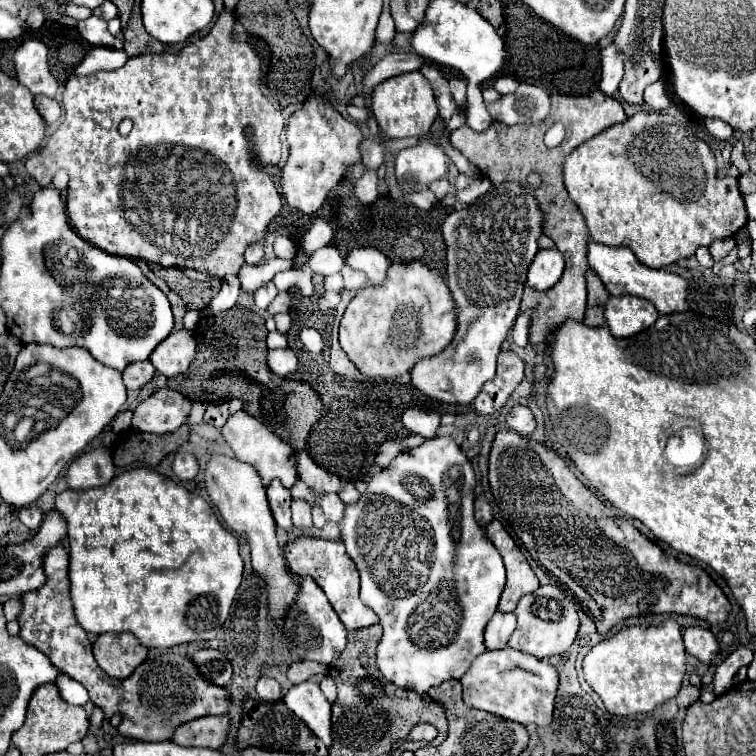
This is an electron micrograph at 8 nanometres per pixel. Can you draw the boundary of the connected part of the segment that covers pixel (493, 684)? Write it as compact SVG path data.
M508 646L502 650L488 650L472 662L460 682L464 688L464 704L470 708L480 708L520 724L534 722L536 726L548 726L552 722L558 672L550 662L532 658L532 654Z

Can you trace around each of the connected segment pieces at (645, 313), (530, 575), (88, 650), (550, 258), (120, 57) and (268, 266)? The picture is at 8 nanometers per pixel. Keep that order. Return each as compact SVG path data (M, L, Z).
M610 296L604 314L608 328L616 338L634 336L650 328L658 318L656 306L638 296Z
M492 520L486 526L486 534L492 540L492 544L498 548L500 556L504 558L504 566L506 566L506 574L508 574L506 588L500 596L498 610L500 612L514 612L518 600L524 594L530 594L532 590L536 590L540 586L538 578L536 578L532 566L528 564L526 556L522 554L522 550L514 544L512 536L504 530L500 520Z
M62 544L52 546L44 558L42 558L42 566L44 566L44 574L46 574L46 584L34 592L28 592L22 596L22 612L18 614L18 624L20 624L20 638L24 638L26 642L30 642L32 646L36 646L38 650L42 650L50 662L64 674L68 674L70 678L74 678L76 682L80 682L88 694L90 700L98 706L102 706L102 710L106 712L106 718L110 718L116 712L122 712L122 724L120 724L120 734L128 736L128 738L136 738L136 740L146 740L146 742L160 742L160 740L168 740L172 738L174 730L194 718L202 718L202 716L222 716L228 710L228 694L226 690L208 684L196 670L196 666L192 664L190 658L180 656L180 654L158 654L154 660L148 658L144 664L140 664L132 676L124 678L124 680L116 680L110 678L106 672L102 672L102 668L96 664L94 654L92 654L92 644L88 640L86 630L76 622L74 618L74 608L72 608L72 600L70 600L70 582L68 582L68 552Z
M540 250L528 270L528 286L544 292L552 288L564 272L564 258L558 250Z
M92 48L86 58L82 60L82 64L76 68L76 74L78 76L84 76L84 74L94 74L94 72L100 72L100 70L118 70L126 64L128 56L124 50L114 50L114 48Z
M280 258L268 260L268 262L264 262L262 265L244 264L242 270L238 272L238 278L240 278L240 284L242 284L242 288L246 292L254 292L264 282L270 282L276 272L286 270L290 266L292 266L292 260L280 260Z

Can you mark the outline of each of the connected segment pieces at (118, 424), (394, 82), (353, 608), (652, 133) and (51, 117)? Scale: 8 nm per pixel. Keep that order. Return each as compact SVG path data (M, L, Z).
M132 410L120 412L120 414L116 416L116 420L114 420L112 430L114 430L114 432L124 432L124 430L128 430L128 428L130 428L130 420L132 420Z
M418 70L388 78L380 86L376 86L376 90L372 94L372 110L376 114L380 130L388 138L422 136L432 128L434 120L438 118L438 108L436 108L432 88L428 86L426 78Z
M298 538L296 542L284 546L284 556L286 556L290 572L294 572L296 576L312 576L320 584L332 608L336 610L338 618L348 630L366 628L378 622L376 614L366 604L362 604L362 600L358 598L358 590L360 590L358 570L352 558L348 558L344 544L340 540L330 542L330 540L318 540L318 538Z
M636 112L578 146L566 156L564 184L580 208L592 240L608 246L626 246L650 268L664 268L680 258L694 256L696 248L728 238L748 222L738 180L718 178L710 146L694 136L688 122L680 122L668 112Z
M40 96L40 98L34 98L34 104L36 104L36 110L40 112L40 116L46 120L46 124L54 124L62 114L60 104L54 98Z

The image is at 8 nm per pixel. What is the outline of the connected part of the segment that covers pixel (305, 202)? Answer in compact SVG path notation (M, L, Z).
M312 94L306 106L290 116L286 140L290 156L282 170L282 194L292 208L314 214L322 206L326 194L344 179L346 168L362 162L360 142L364 140L364 134L356 122L350 122L332 110L320 94Z

